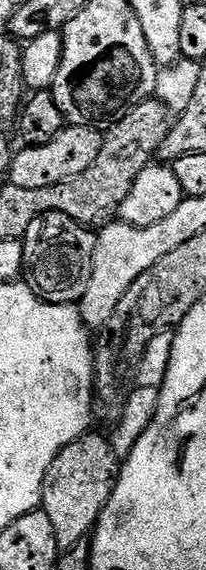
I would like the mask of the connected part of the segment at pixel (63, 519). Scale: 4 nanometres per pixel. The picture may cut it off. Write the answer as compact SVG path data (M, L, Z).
M88 431L68 443L52 459L52 467L44 475L42 484L41 512L48 515L56 530L59 550L76 547L76 543L87 540L94 532L108 499L118 482L120 458L112 447L110 437Z

